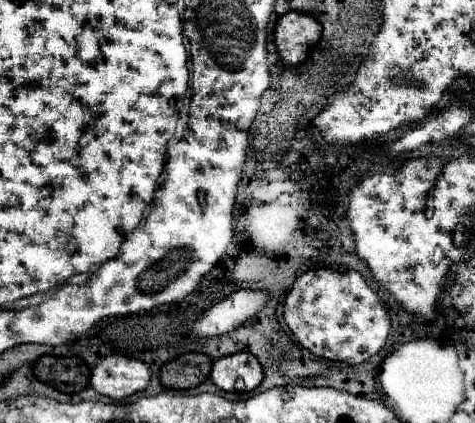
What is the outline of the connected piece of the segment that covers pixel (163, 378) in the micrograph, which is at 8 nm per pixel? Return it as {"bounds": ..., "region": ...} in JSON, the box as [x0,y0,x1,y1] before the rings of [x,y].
{"bounds":[160,352,212,390],"region":[[[190,352],[172,362],[166,362],[160,368],[160,382],[166,388],[186,390],[198,386],[204,378],[208,378],[212,368],[212,360],[206,354]]]}

